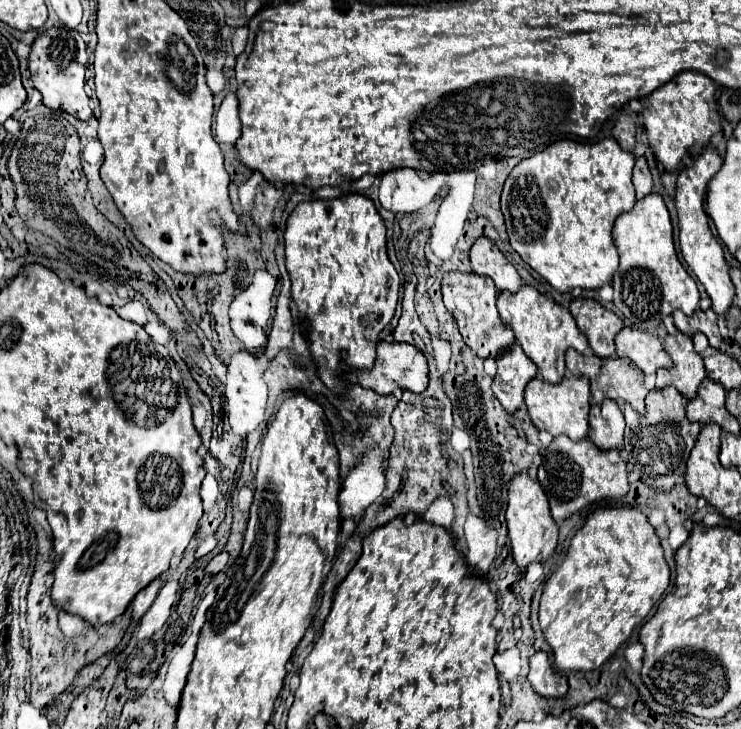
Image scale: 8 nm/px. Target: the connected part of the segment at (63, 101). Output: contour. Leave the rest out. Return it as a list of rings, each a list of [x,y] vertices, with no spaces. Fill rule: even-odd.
[[[67,27],[67,31],[53,31],[53,35],[49,35],[49,33],[37,35],[37,39],[33,41],[31,55],[29,55],[29,71],[31,71],[33,87],[43,95],[43,103],[51,109],[67,111],[79,119],[89,119],[93,115],[93,111],[89,107],[89,97],[85,93],[85,69],[87,69],[87,51],[85,49],[87,49],[87,45],[81,39],[79,31]]]

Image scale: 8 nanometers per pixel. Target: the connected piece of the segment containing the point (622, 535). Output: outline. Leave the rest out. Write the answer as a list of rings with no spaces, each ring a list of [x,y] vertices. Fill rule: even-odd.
[[[613,507],[591,513],[577,531],[561,567],[547,579],[541,595],[539,623],[547,643],[553,649],[555,667],[559,671],[593,671],[609,661],[615,651],[645,621],[653,605],[659,601],[671,581],[663,547],[649,519],[635,507]]]

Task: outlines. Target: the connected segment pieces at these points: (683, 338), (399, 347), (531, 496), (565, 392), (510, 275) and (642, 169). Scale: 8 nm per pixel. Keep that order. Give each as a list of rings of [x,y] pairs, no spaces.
[[[683,333],[667,335],[665,351],[673,359],[671,385],[675,385],[685,399],[693,399],[699,383],[705,377],[705,367],[703,367],[703,359],[693,349],[691,337]]]
[[[379,341],[377,343],[377,359],[375,359],[375,365],[371,369],[353,371],[349,367],[343,367],[343,371],[345,371],[345,375],[351,375],[351,377],[355,373],[355,379],[359,385],[373,389],[381,395],[393,393],[395,387],[409,389],[413,393],[421,393],[427,389],[427,359],[425,359],[425,355],[421,355],[421,351],[417,351],[413,345],[407,345],[407,343]]]
[[[521,473],[511,481],[511,485],[509,485],[509,507],[507,507],[505,517],[507,517],[511,551],[513,551],[513,559],[515,559],[517,567],[525,569],[533,561],[543,563],[555,553],[557,541],[559,541],[559,527],[549,513],[547,495],[543,493],[543,489],[539,487],[537,481],[529,479],[529,475]]]
[[[535,377],[525,387],[525,405],[529,409],[529,417],[533,425],[541,431],[545,429],[553,437],[567,435],[573,441],[581,441],[589,433],[589,409],[591,409],[591,391],[589,391],[589,379],[587,377],[565,377],[561,383],[551,385],[543,381],[541,377]]]
[[[479,237],[469,251],[469,259],[471,259],[473,273],[491,277],[499,291],[519,291],[521,289],[523,281],[519,273],[505,259],[505,255],[497,249],[497,245],[491,239]]]
[[[639,157],[635,167],[633,167],[633,185],[635,185],[635,191],[637,191],[637,199],[643,199],[645,195],[649,195],[653,191],[651,173],[649,173],[647,161],[643,157]]]

